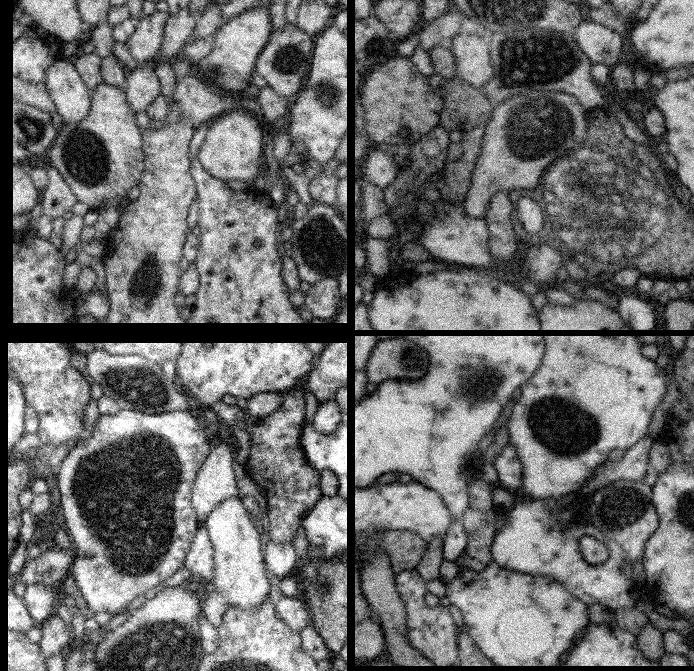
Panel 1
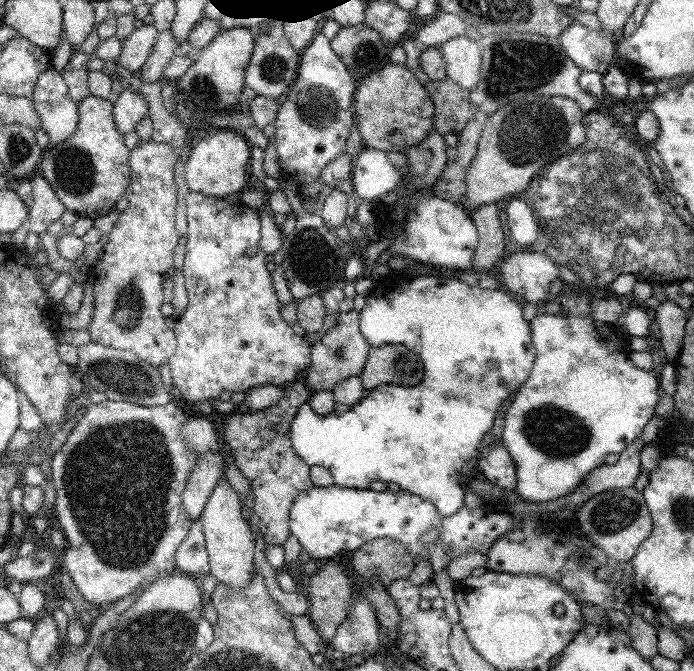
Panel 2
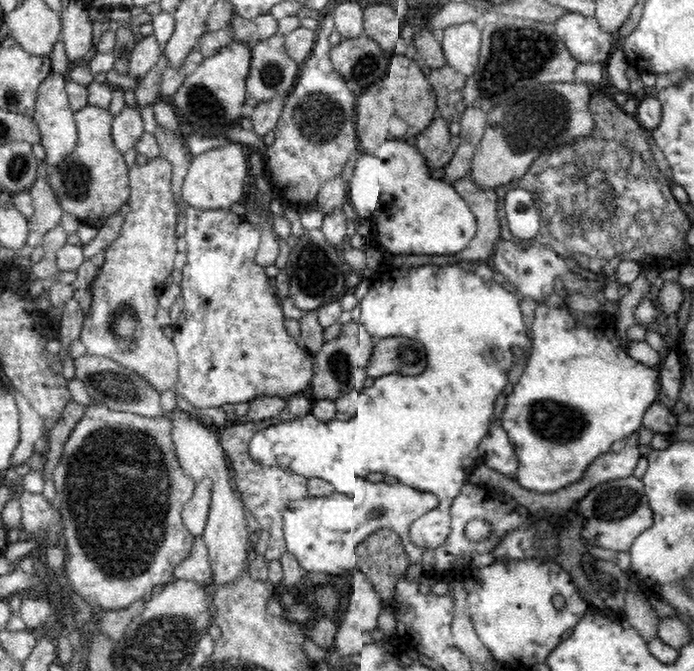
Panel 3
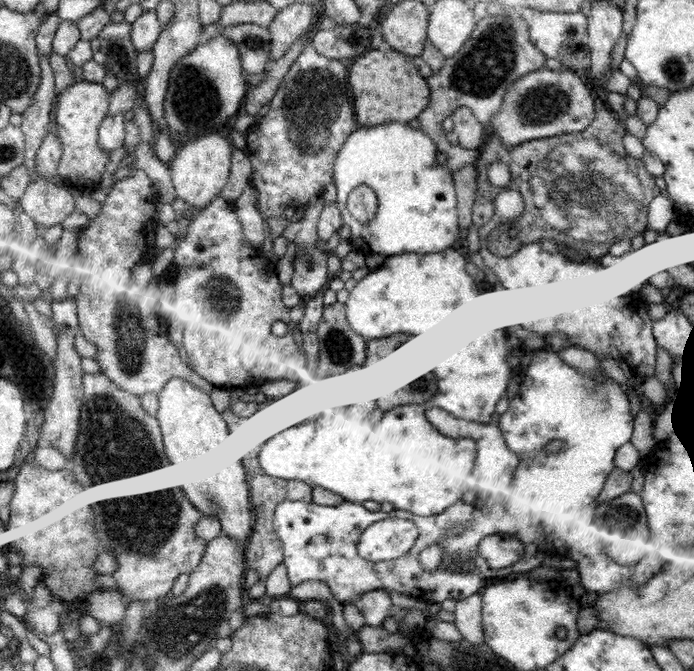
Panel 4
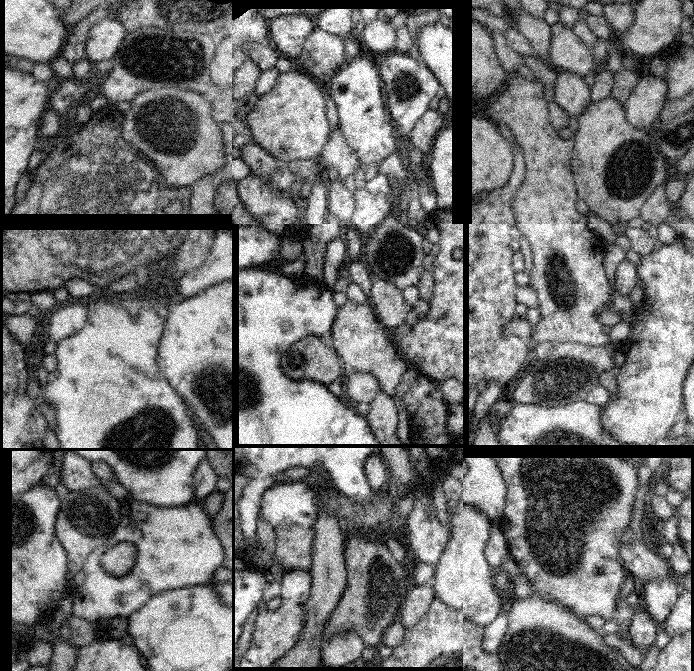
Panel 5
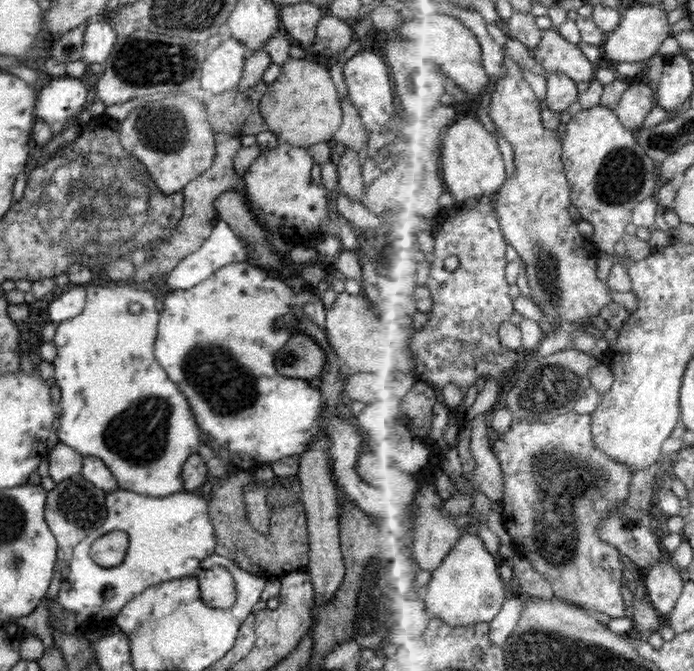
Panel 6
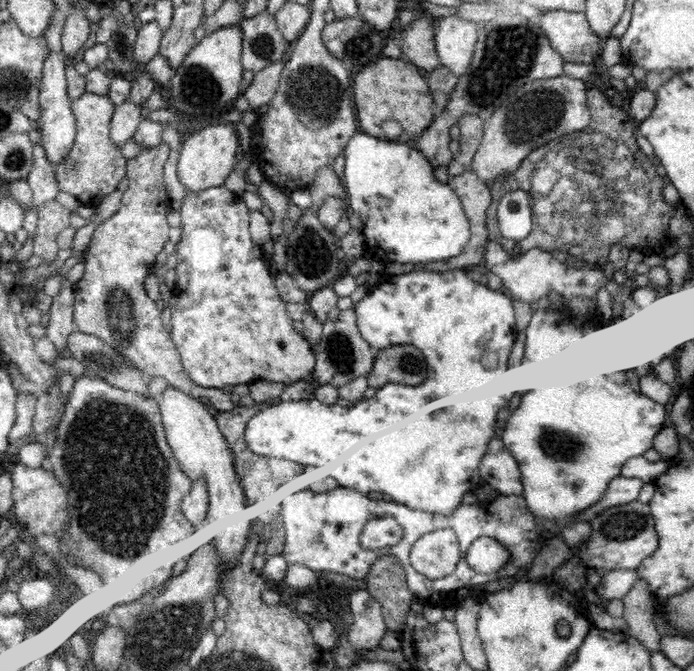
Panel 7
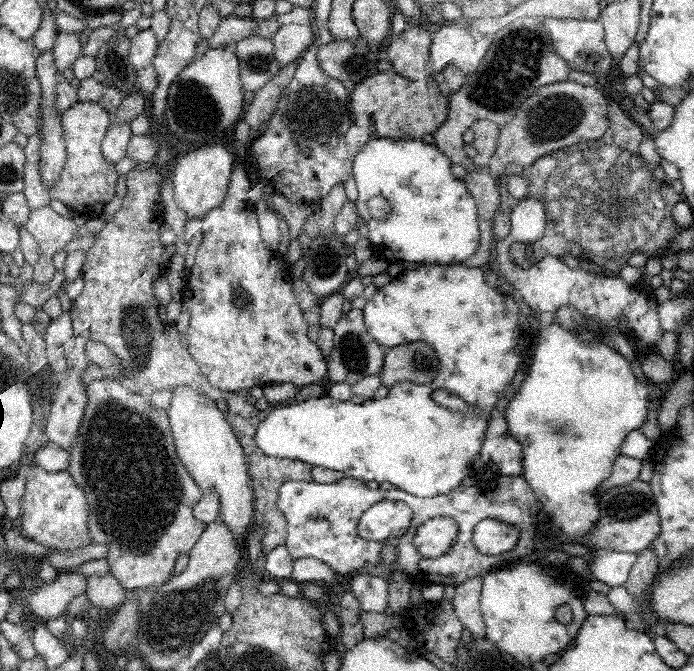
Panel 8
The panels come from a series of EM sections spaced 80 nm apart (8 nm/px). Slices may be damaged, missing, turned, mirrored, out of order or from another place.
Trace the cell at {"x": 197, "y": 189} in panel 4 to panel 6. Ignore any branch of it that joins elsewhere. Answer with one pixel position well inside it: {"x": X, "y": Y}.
{"x": 472, "y": 162}

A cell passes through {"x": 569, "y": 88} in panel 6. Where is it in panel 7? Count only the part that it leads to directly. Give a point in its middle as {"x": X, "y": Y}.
{"x": 126, "y": 120}

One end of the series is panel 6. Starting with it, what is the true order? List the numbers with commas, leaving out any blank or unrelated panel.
6, 5, 1, 2, 3, 7, 8, 4

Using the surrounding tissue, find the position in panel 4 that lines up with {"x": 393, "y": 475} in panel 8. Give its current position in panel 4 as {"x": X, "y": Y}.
{"x": 394, "y": 496}

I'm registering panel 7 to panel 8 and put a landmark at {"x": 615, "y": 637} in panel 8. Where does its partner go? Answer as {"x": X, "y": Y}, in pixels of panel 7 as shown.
{"x": 612, "y": 652}

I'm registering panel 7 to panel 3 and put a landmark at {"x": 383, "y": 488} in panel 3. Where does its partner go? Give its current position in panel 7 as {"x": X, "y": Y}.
{"x": 385, "y": 505}

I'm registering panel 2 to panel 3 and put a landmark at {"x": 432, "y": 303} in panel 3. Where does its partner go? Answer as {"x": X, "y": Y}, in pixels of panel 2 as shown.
{"x": 431, "y": 313}

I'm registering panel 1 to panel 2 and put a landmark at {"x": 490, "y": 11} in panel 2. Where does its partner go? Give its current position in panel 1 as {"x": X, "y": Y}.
{"x": 497, "y": 5}

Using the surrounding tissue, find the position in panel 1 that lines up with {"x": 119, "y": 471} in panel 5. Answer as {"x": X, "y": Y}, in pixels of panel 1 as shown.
{"x": 592, "y": 463}

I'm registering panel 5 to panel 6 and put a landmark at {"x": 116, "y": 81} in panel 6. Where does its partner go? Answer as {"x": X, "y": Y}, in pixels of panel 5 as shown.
{"x": 121, "y": 76}

